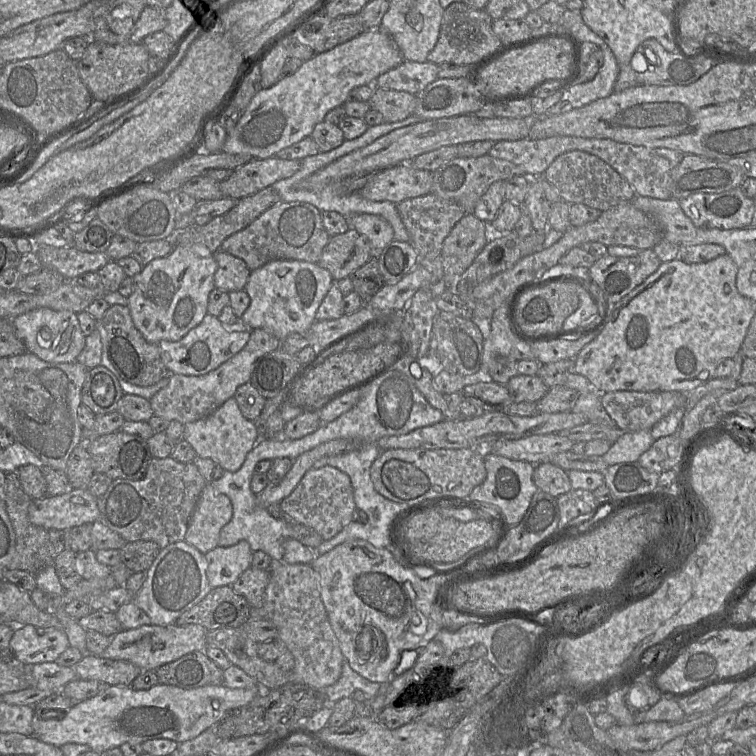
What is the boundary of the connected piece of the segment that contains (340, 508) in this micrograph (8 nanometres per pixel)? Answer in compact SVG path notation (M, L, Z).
M332 466L309 469L292 493L280 502L280 506L296 522L315 530L324 541L337 535L354 520L357 513L349 476Z

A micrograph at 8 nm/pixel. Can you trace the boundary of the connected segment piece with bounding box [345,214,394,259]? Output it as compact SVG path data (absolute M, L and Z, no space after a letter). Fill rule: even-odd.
M357 214L345 217L349 228L355 229L369 240L372 257L379 259L383 249L394 240L392 226L383 218L371 214Z

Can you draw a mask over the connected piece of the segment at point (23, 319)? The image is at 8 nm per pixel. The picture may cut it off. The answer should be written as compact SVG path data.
M38 308L17 316L12 323L16 336L24 343L26 350L46 362L77 362L85 347L86 337L81 330L77 314L71 311Z

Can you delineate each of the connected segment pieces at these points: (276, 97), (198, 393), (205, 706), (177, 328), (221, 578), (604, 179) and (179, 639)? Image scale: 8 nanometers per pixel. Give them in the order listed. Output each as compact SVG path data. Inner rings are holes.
M367 29L358 36L334 48L315 54L303 61L291 75L283 75L273 86L258 89L247 108L242 112L235 129L227 135L222 152L250 155L253 159L265 159L311 135L314 127L324 121L326 114L343 106L349 100L350 92L363 85L372 85L383 73L398 67L404 58L393 39L383 29Z
M255 328L250 332L247 344L216 369L200 376L170 374L169 383L149 399L154 415L167 421L187 424L211 415L227 399L234 397L237 388L250 382L254 363L264 355L279 348L280 340L271 333Z
M159 683L147 690L134 690L131 686L104 685L98 695L74 703L62 718L43 719L41 713L51 710L34 710L32 736L56 747L67 743L88 745L90 750L97 754L127 742L142 744L152 739L170 739L180 744L196 738L233 710L250 703L260 693L262 688L259 685L251 688L206 685L183 689Z
M174 246L168 256L154 259L145 265L141 272L132 278L133 290L128 297L128 308L133 324L143 338L152 344L158 344L162 340L175 342L199 325L208 313L208 298L215 288L213 279L216 270L217 263L213 253L191 246Z
M241 540L235 545L218 545L207 552L207 579L212 588L231 586L240 575L251 567L253 551L249 543Z
M571 150L559 155L544 172L544 178L555 186L569 204L584 204L606 211L621 202L632 201L635 192L613 167L590 153Z
M198 624L143 625L117 633L110 639L108 647L101 654L95 656L112 660L125 660L138 666L141 670L156 670L158 667L173 662L186 654L203 651L207 645L206 634L207 630Z

